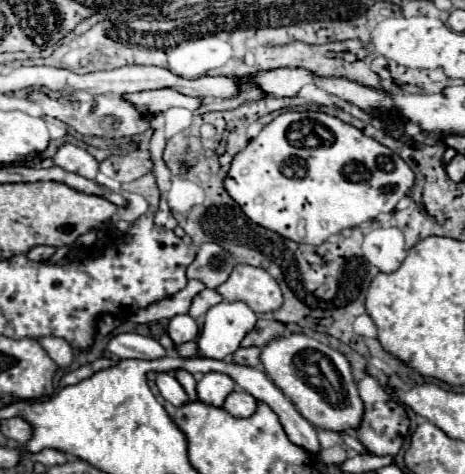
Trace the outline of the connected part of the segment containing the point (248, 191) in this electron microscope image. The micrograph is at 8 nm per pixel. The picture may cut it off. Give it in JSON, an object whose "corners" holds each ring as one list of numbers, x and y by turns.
{"corners":[[287,111,265,125,263,131,235,155,225,179,225,189,253,223,297,243,321,245,333,233,391,213,399,199,413,187,413,181,413,171,397,153,363,135,357,127,321,111]]}

